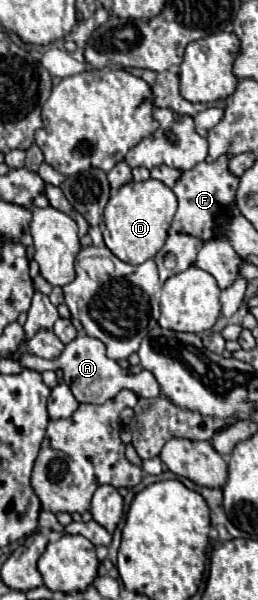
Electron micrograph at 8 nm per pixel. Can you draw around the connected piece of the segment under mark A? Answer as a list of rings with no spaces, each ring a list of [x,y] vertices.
[[[79,335],[75,337],[69,345],[65,345],[63,353],[57,357],[57,359],[41,359],[41,357],[35,357],[35,355],[25,355],[21,357],[23,367],[27,369],[33,369],[33,371],[47,371],[47,369],[61,369],[63,371],[63,381],[69,385],[69,389],[73,391],[75,399],[79,403],[95,403],[95,405],[101,405],[109,399],[113,399],[121,389],[129,389],[133,391],[137,397],[142,398],[155,398],[160,396],[160,387],[155,377],[150,371],[139,371],[139,373],[129,373],[127,369],[123,369],[117,361],[109,359],[105,353],[103,353],[103,343],[99,339],[93,339],[93,337],[87,337],[87,335]]]

